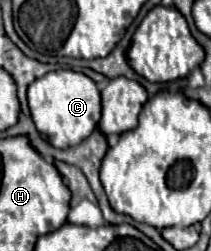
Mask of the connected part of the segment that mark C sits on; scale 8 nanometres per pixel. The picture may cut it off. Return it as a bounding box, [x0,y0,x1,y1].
[27,70,101,148]

